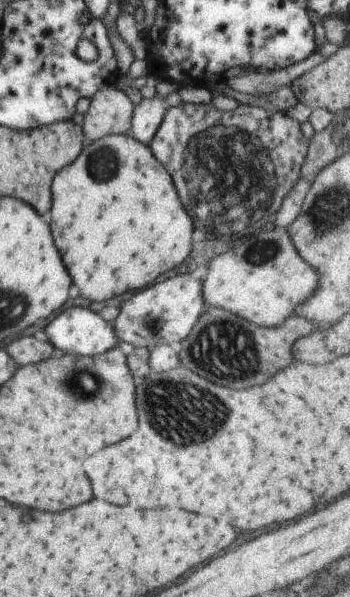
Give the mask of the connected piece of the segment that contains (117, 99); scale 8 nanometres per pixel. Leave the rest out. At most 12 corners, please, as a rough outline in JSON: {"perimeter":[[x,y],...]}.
{"perimeter":[[119,89],[91,98],[82,131],[89,140],[129,134],[134,104]]}

